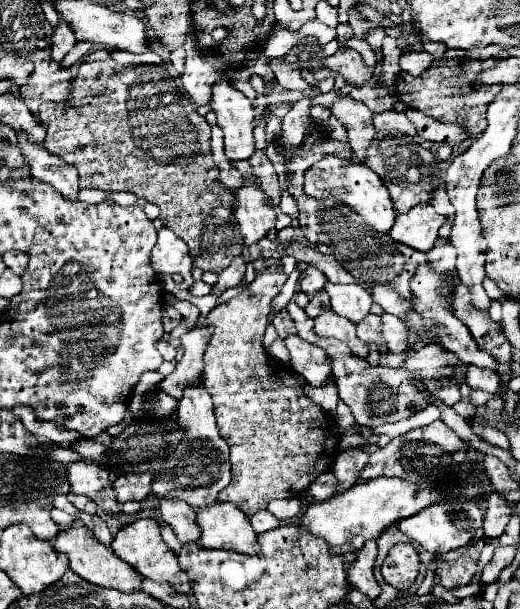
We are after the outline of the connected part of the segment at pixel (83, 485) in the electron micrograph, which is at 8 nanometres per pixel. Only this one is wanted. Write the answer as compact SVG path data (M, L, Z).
M91 460L69 464L67 478L71 484L71 492L85 494L99 506L109 504L109 514L121 512L121 504L115 500L115 494L111 490L111 476L99 464Z

